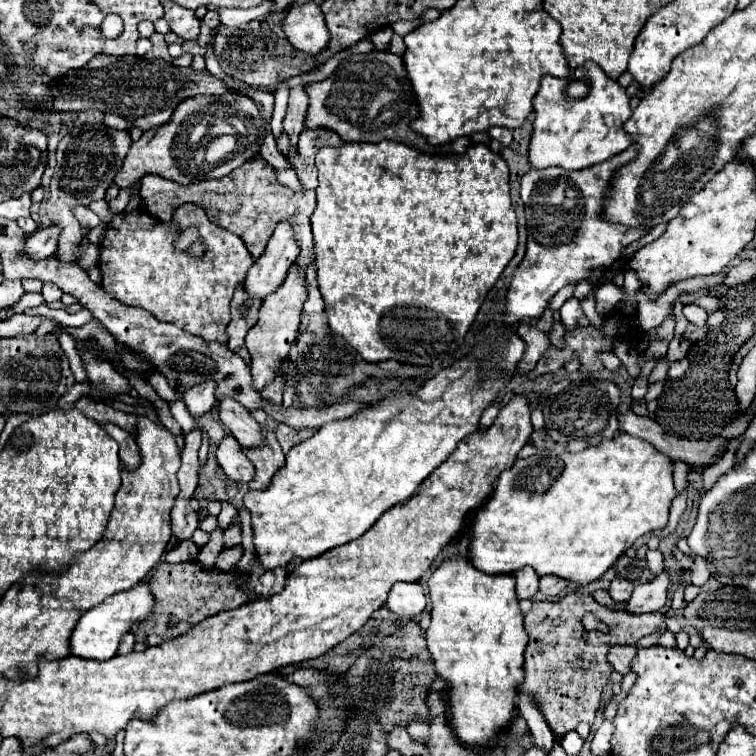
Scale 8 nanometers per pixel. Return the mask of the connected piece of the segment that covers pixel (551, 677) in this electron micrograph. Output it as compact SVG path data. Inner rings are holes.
M574 592L560 602L534 602L532 610L524 616L524 626L530 636L526 646L524 662L524 684L520 692L530 692L536 696L542 714L556 734L564 736L566 730L574 730L578 722L592 724L596 720L596 710L600 706L600 694L610 682L612 666L608 666L606 654L612 644L636 644L642 636L652 634L664 622L664 614L628 614L622 610L610 610L600 606L592 596ZM584 614L596 614L606 626L606 632L592 630L586 632L580 624Z

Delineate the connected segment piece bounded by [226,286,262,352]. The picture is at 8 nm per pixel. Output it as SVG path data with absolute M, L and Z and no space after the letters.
M242 286L236 288L236 294L232 298L232 320L226 328L226 332L230 336L228 348L232 352L240 352L240 348L244 348L244 338L246 338L248 330L256 324L260 304L262 302L248 302L248 298L244 298Z

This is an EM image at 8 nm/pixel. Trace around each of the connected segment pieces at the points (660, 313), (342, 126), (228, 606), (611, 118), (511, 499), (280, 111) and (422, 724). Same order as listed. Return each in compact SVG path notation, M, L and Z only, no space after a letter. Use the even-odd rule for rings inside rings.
M688 278L667 288L666 292L660 294L660 298L656 298L656 300L648 300L646 294L642 294L644 288L640 288L636 292L638 294L636 317L639 330L648 332L652 328L660 328L664 324L664 320L672 314L674 302L678 300L682 292L694 292L705 288L704 278Z
M372 50L368 54L350 54L340 62L330 78L308 84L306 94L310 104L304 118L304 128L332 130L344 142L396 140L428 154L444 154L442 146L432 148L422 134L410 128L410 122L420 116L420 108L408 80L404 60L392 52Z
M182 562L182 564L158 564L150 576L148 586L154 596L154 608L140 624L132 628L132 634L138 642L146 646L158 646L166 640L174 640L176 636L184 634L186 630L194 628L208 616L214 616L222 610L234 610L248 602L248 594L240 594L236 590L236 574L234 572L220 572L200 570L196 562Z
M586 62L584 66L576 68L570 78L544 76L540 90L532 100L532 106L534 130L528 146L528 162L536 170L550 166L560 166L564 170L582 170L616 156L632 144L632 138L628 138L628 134L624 134L622 130L624 122L632 114L630 98L616 80L608 78L604 70L596 66L596 62ZM570 80L582 80L588 86L588 94L578 100L566 98L566 86L570 84Z
M618 434L616 438L612 440L604 440L600 442L598 446L590 446L582 452L538 452L536 456L530 456L526 460L516 460L514 462L514 468L508 468L504 470L498 480L496 480L496 486L494 486L494 492L492 496L488 498L488 502L474 514L474 520L472 520L472 528L470 528L470 536L472 536L472 542L470 542L470 548L468 548L468 558L472 562L474 568L486 572L486 574L514 574L516 570L524 568L524 566L530 566L534 568L534 572L538 576L558 576L558 578L564 578L568 580L570 584L576 584L576 586L586 586L594 580L598 580L616 560L620 554L624 554L640 536L652 532L652 530L658 530L658 528L664 528L668 524L668 510L670 510L670 502L674 500L676 496L676 488L674 488L674 482L672 482L672 464L668 458L664 458L652 444L640 440L640 438L634 438L630 434Z
M282 80L279 83L279 88L274 94L274 110L271 119L271 128L275 139L277 139L283 131L283 119L286 114L289 98L288 80Z
M418 718L418 720L412 720L406 728L408 728L408 734L410 734L414 740L418 740L420 744L424 744L424 742L428 740L428 726L430 726L428 720Z

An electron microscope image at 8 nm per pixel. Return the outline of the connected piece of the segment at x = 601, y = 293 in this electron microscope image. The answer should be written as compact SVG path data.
M614 282L602 284L596 290L596 312L610 312L612 308L616 308L620 304L624 296L624 288L618 288Z

